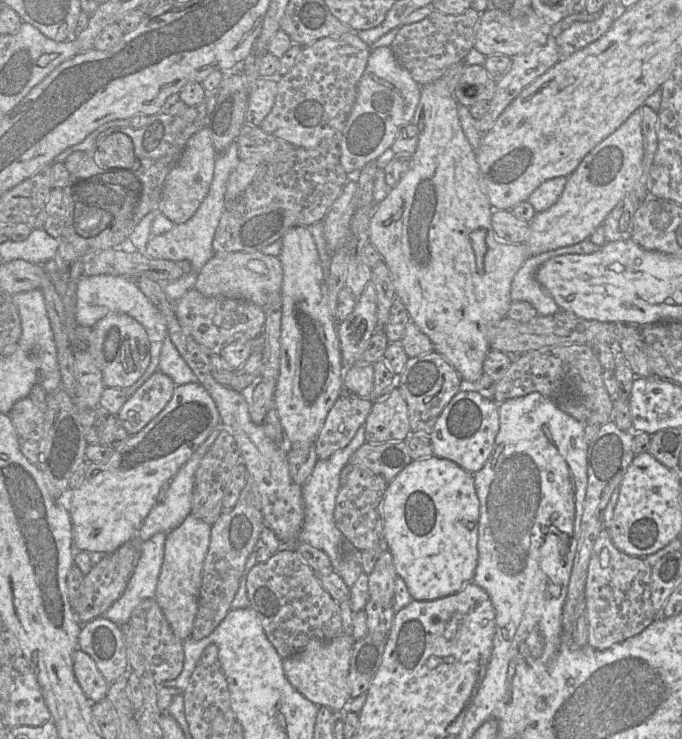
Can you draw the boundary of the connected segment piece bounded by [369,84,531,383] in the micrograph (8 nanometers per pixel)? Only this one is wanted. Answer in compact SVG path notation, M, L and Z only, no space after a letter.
M433 84L422 86L421 98L412 123L418 127L419 140L417 149L413 153L411 168L398 184L391 188L387 197L376 205L369 223L369 242L380 252L383 261L389 268L396 297L406 307L410 321L429 337L434 349L456 369L464 383L475 383L482 377L483 362L490 350L486 338L488 324L492 324L506 317L512 303L510 298L512 280L531 254L526 243L510 244L503 242L497 238L493 230L491 216L495 209L491 206L488 196L481 186L480 168L477 162L476 151L469 143L461 127L458 114L458 102L454 96L441 96L436 92Z

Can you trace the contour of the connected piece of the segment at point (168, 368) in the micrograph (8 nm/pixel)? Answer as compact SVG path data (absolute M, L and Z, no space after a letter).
M168 336L163 341L157 370L168 375L176 385L198 381Z

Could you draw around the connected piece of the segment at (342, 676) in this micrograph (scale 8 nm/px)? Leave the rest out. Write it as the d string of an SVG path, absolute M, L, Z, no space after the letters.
M344 633L331 641L313 638L299 652L283 660L284 673L296 690L319 707L346 711L346 706L352 698L348 673L354 643L353 636Z

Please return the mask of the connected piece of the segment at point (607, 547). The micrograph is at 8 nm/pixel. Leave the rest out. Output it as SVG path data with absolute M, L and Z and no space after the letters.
M607 530L600 532L590 557L585 586L586 614L589 625L587 645L596 650L606 650L640 634L658 616L651 601L651 573L643 558L632 557L620 551L612 542Z

